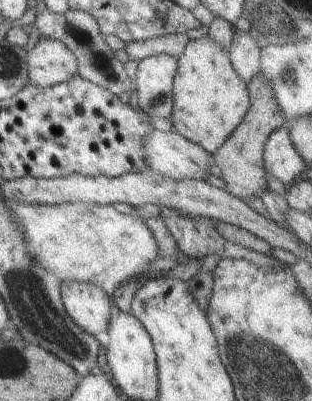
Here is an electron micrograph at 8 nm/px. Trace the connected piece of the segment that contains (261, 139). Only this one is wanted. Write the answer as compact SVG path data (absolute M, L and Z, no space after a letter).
M254 74L247 81L249 108L236 129L211 153L211 160L220 169L220 179L226 191L242 200L266 190L265 171L262 163L263 145L268 135L285 124L285 117L276 105L271 85L262 74Z

